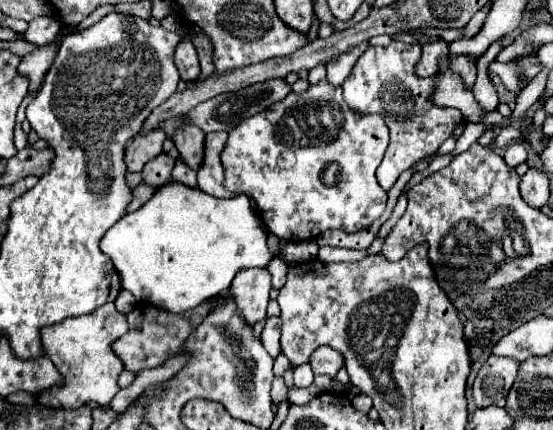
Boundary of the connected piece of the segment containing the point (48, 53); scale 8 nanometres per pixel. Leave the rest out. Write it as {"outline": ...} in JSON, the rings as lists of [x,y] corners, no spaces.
{"outline":[[[55,39],[49,45],[39,47],[35,53],[25,55],[23,61],[19,63],[19,73],[27,75],[27,79],[29,79],[29,91],[37,91],[41,87],[43,77],[57,55],[57,43],[59,43],[59,39]]]}

